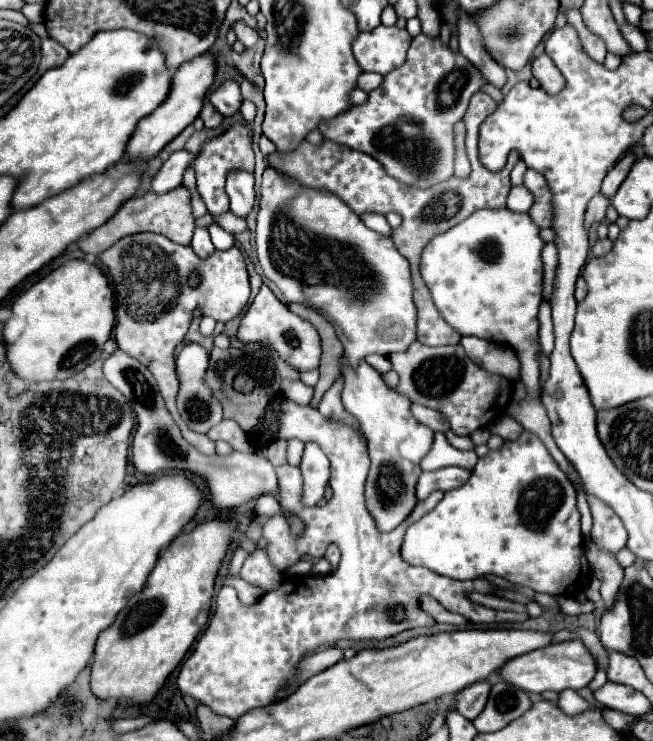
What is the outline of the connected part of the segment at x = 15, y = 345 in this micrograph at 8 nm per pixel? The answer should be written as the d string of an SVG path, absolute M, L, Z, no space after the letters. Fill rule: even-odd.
M69 260L15 298L11 318L3 326L11 372L29 382L67 380L101 356L113 324L113 292L107 276L95 264Z

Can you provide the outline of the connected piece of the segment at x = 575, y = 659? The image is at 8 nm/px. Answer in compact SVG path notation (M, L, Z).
M575 638L569 642L549 644L545 648L533 650L529 654L521 654L513 660L507 660L507 664L503 664L503 668L499 668L499 676L515 688L521 688L525 692L543 694L547 690L563 692L567 688L571 688L571 690L585 688L591 682L591 678L595 676L595 668L597 668L595 658L583 646L583 642L579 638Z

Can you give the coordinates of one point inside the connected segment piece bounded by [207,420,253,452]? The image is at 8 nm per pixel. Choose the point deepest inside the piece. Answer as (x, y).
(227, 430)

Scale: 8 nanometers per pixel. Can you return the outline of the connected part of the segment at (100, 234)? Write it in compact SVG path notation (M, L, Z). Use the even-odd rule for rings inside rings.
M179 186L173 192L167 194L155 194L155 192L147 192L145 196L139 198L131 198L127 204L123 204L119 208L119 212L101 228L93 230L91 234L87 234L87 238L77 242L77 248L85 254L95 254L99 256L103 250L107 250L111 244L115 244L119 238L129 236L129 234L137 234L137 232L155 232L155 234L163 234L169 240L177 242L177 244L189 244L193 230L195 230L195 218L191 214L191 202L189 202L189 190Z

